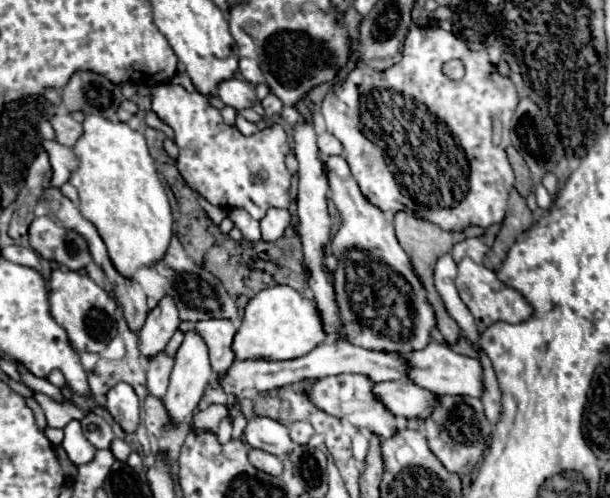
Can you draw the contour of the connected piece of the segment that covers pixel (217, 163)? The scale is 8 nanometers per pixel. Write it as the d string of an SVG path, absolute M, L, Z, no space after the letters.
M156 84L150 88L152 110L174 130L178 146L176 166L186 184L210 204L232 210L244 208L252 218L262 220L268 208L290 208L290 172L284 164L290 152L288 138L282 126L260 130L252 136L242 136L236 128L222 122L220 110L208 104L198 92L186 92L176 84Z

